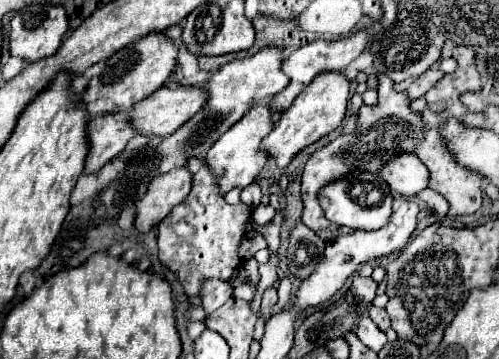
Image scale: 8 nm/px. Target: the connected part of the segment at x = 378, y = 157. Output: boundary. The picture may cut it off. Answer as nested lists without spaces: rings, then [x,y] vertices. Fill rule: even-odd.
[[[380,74],[378,76],[378,82],[380,82],[380,96],[378,96],[378,104],[376,106],[362,106],[356,114],[356,128],[354,132],[348,132],[348,134],[340,134],[336,140],[332,140],[330,144],[326,144],[324,148],[318,148],[306,162],[306,168],[304,168],[304,174],[302,174],[302,202],[304,202],[304,224],[308,228],[312,228],[324,242],[330,242],[330,240],[336,240],[336,236],[344,234],[346,230],[334,222],[328,222],[324,212],[322,212],[322,206],[320,206],[320,200],[318,200],[318,192],[326,186],[326,184],[332,184],[332,180],[340,180],[340,178],[346,178],[352,172],[372,172],[372,174],[380,174],[380,170],[386,166],[386,162],[394,160],[394,156],[400,156],[402,152],[416,152],[416,136],[418,132],[422,132],[422,112],[414,112],[410,108],[410,98],[406,96],[406,92],[396,92],[394,90],[394,82],[386,76],[386,74]]]

